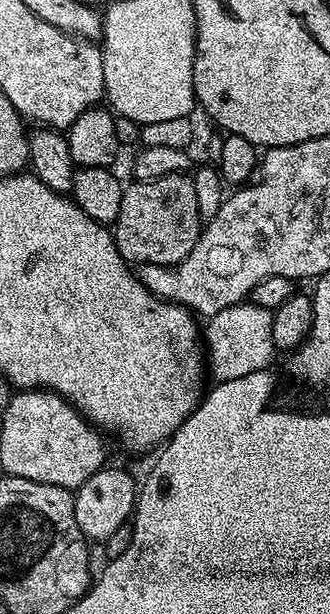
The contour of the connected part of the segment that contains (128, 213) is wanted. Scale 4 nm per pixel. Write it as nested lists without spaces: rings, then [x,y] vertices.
[[[186,174],[166,175],[148,183],[131,181],[124,186],[121,213],[113,224],[115,248],[129,265],[175,266],[191,252],[199,239],[201,220],[197,193]]]

